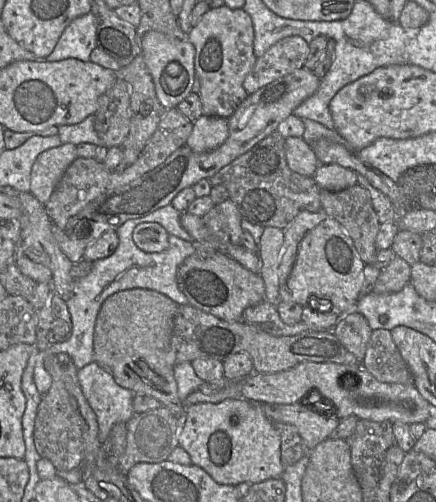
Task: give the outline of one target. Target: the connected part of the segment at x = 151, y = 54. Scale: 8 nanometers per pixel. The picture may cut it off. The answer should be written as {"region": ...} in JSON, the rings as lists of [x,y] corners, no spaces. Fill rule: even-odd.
{"region":[[[149,31],[142,38],[142,56],[153,79],[156,97],[164,109],[176,108],[192,93],[195,79],[195,47],[186,40],[171,38],[159,31]],[[171,62],[180,63],[188,74],[188,81],[183,93],[177,96],[168,94],[163,89],[161,77],[166,66]]]}

